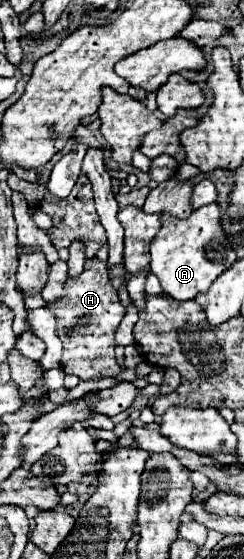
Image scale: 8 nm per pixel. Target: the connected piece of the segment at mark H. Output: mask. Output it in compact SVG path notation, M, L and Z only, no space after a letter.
M88 258L80 276L66 280L66 294L58 302L50 302L48 308L56 316L56 334L64 344L62 368L66 374L76 374L80 380L96 380L106 376L118 376L122 368L114 358L114 332L126 314L118 298L118 290L110 286L106 262Z

